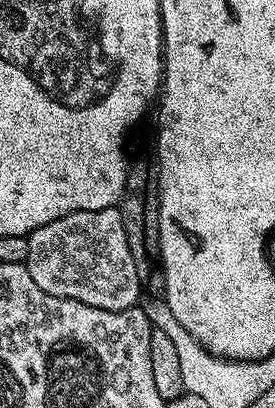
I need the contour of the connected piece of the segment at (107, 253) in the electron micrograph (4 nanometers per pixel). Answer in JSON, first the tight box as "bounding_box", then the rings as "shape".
{"bounding_box":[23,206,143,310],"shape":[[[117,206],[71,212],[59,220],[51,220],[51,224],[43,224],[43,228],[35,228],[27,237],[29,247],[23,264],[31,272],[31,280],[35,280],[35,284],[39,284],[43,292],[108,310],[126,310],[138,305],[143,287],[136,276],[135,260],[131,258]]]}

